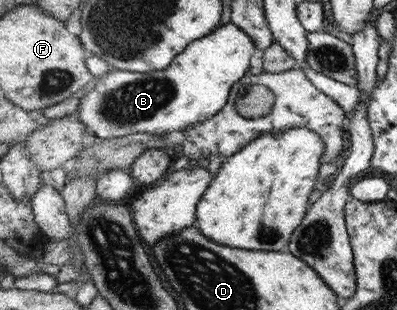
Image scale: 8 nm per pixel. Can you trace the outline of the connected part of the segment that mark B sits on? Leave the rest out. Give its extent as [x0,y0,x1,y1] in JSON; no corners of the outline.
[77,22,258,140]

